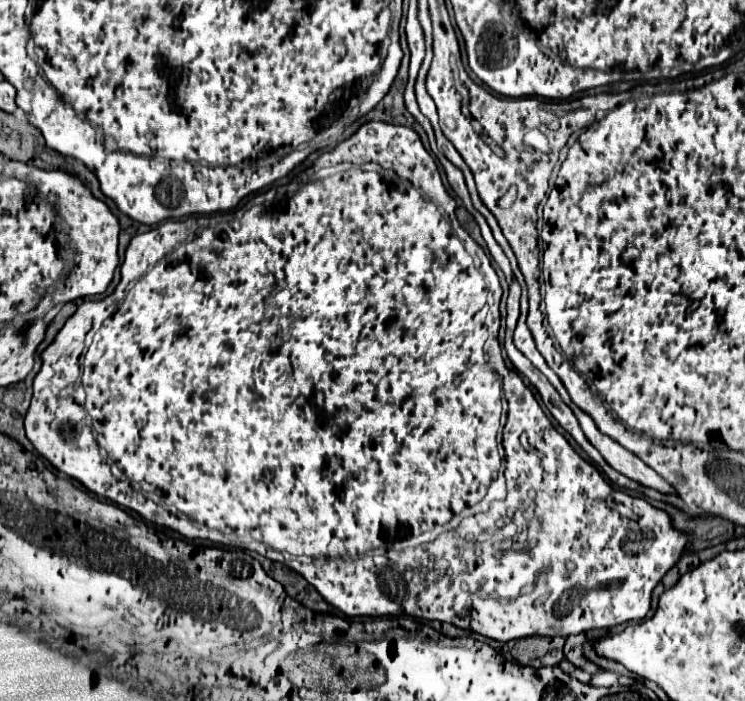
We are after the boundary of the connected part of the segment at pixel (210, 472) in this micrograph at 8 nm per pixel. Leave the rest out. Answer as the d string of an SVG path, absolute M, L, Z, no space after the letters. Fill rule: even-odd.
M369 121L369 123L363 123L349 139L341 141L335 149L331 149L327 153L321 153L309 169L297 173L289 183L271 187L265 193L249 197L247 203L237 211L217 213L217 215L201 215L201 217L187 217L183 221L167 221L165 225L161 225L157 229L151 229L143 235L135 235L131 239L129 247L127 247L127 251L125 251L125 261L121 265L121 283L115 289L115 293L102 300L84 300L76 313L66 321L63 328L58 332L55 341L43 351L43 355L41 355L43 365L41 365L41 371L37 373L37 377L33 381L33 399L31 399L31 407L27 411L27 417L25 417L27 439L33 443L35 451L39 455L43 455L57 471L61 471L68 477L79 481L83 487L87 487L97 497L105 497L111 503L117 503L117 505L127 507L131 511L137 511L143 519L147 519L151 523L173 529L187 539L209 539L213 543L221 543L221 545L227 545L227 547L249 549L249 551L255 551L255 553L259 553L259 555L263 555L271 561L289 565L293 571L303 575L321 593L321 597L329 605L337 607L347 617L365 617L365 615L367 617L393 617L397 613L405 613L405 615L417 617L417 619L451 623L455 627L469 629L469 631L475 631L483 637L503 641L503 643L513 641L513 639L521 639L521 637L533 637L533 635L569 637L569 635L577 635L577 633L583 633L583 631L589 631L589 629L599 629L599 627L609 629L613 625L627 623L627 621L633 621L633 619L641 621L651 607L653 587L663 579L663 575L685 553L683 549L685 549L685 543L687 543L687 535L683 535L683 533L679 533L671 527L671 519L665 511L659 511L659 509L651 507L643 499L627 497L627 501L623 501L623 503L617 501L615 499L617 491L601 477L601 473L591 463L587 463L585 459L581 459L573 451L573 447L565 441L565 437L559 431L553 429L551 421L547 419L547 415L539 407L531 389L519 379L519 375L513 375L507 369L507 365L503 363L501 351L499 351L499 343L497 343L499 329L495 329L495 327L500 328L501 321L500 311L497 315L497 309L499 309L501 302L501 285L499 285L497 277L493 279L493 285L491 285L487 275L483 275L475 267L473 257L467 253L463 243L453 233L449 219L445 219L445 215L451 215L453 211L455 211L455 199L445 191L441 175L439 175L437 165L435 165L435 159L425 151L419 135L411 127L391 125L391 123L383 123L383 121ZM91 328L98 329L95 331L93 343L87 349L87 359L83 359L86 348L85 335ZM79 379L81 379L83 389L87 393L85 395L87 401L83 401L83 403L79 403L75 399L75 385L77 385ZM499 419L501 419L501 427L503 427L503 431L501 431L501 451L503 451L503 455L501 456L499 449L497 449L497 439L495 439L497 431L501 429ZM533 499L535 499L535 523L531 523L531 527L527 529L527 535L523 539L511 539L511 547L507 547L503 551L479 551L479 545L495 543L497 535L501 537L501 545L503 545L503 537L507 541L513 533L503 535L501 529L505 525L515 525L517 527L519 515L523 515L523 519L527 519L527 511L533 509Z

